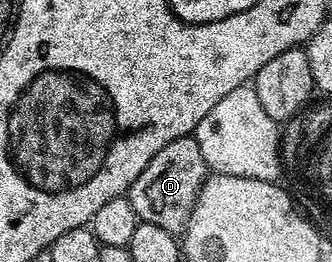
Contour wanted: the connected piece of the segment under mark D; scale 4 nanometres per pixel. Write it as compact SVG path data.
M195 137L170 141L166 149L158 149L154 161L138 173L138 177L126 192L130 205L134 205L134 213L140 222L150 225L159 225L166 229L166 233L180 237L183 236L190 215L196 204L198 193L202 189L210 169L202 157L202 149L198 149Z

